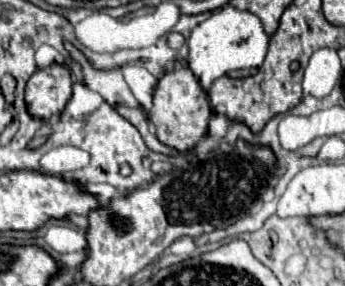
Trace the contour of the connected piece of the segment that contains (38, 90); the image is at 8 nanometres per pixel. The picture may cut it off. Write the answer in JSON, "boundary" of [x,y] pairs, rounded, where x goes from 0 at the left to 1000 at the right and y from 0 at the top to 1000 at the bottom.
{"boundary":[[[154,224],[107,245],[72,308],[78,392],[96,413],[142,420],[183,392],[206,336],[206,266],[188,231]]]}

